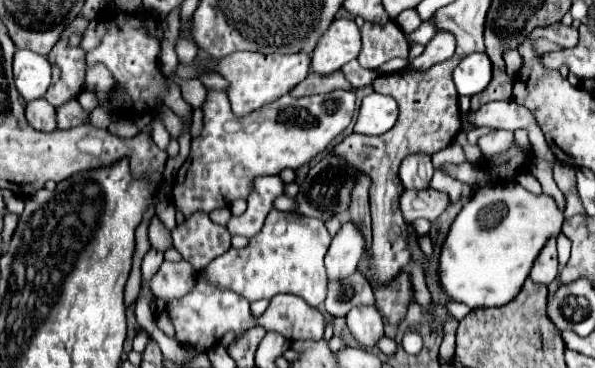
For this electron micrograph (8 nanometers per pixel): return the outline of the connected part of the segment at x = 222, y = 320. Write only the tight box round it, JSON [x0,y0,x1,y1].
[167,281,259,349]

